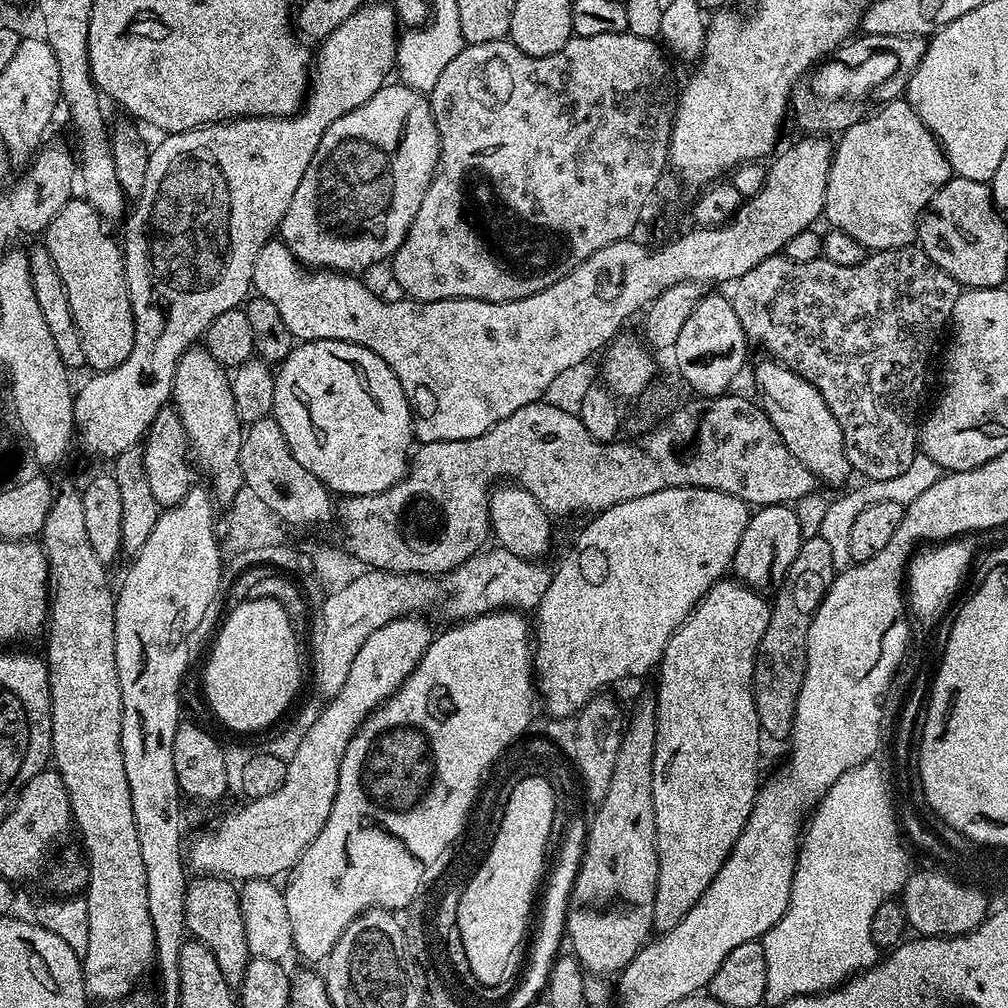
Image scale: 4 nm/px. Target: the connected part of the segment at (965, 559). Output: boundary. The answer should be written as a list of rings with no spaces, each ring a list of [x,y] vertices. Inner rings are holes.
[[[956,538],[935,546],[924,546],[909,559],[906,569],[906,608],[911,619],[924,628],[935,629],[949,615],[948,607],[964,584],[964,575],[973,567],[972,544],[968,538]]]

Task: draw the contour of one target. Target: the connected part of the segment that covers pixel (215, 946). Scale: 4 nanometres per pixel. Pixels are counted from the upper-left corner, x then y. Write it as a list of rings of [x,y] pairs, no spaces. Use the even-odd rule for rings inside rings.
[[[197,875],[185,890],[185,926],[195,939],[214,954],[219,969],[230,985],[239,985],[248,969],[249,954],[246,930],[242,922],[240,894],[237,885],[219,876]]]

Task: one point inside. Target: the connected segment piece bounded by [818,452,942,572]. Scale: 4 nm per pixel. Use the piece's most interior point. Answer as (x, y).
(841, 513)

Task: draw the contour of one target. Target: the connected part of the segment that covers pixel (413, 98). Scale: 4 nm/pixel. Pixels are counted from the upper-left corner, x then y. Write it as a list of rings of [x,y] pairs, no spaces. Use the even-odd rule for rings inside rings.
[[[399,82],[385,83],[374,98],[362,102],[350,114],[342,114],[322,134],[294,198],[280,219],[279,239],[301,264],[312,270],[331,270],[345,274],[364,274],[375,264],[391,261],[408,237],[414,214],[440,166],[440,135],[434,122],[429,97]]]

